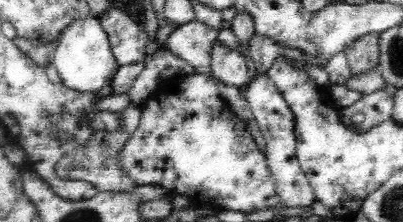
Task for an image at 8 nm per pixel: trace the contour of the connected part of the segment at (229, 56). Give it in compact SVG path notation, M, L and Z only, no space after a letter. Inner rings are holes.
M216 40L209 52L212 75L223 85L243 87L250 81L246 59L237 51L226 49Z

